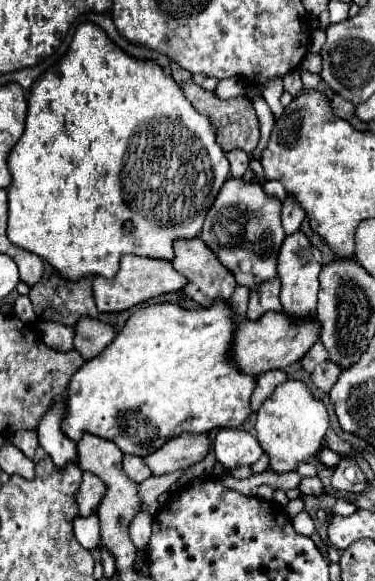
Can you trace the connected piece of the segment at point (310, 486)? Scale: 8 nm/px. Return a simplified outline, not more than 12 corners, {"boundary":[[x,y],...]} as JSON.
{"boundary":[[304,477],[302,495],[318,495],[324,489],[320,477]]}

